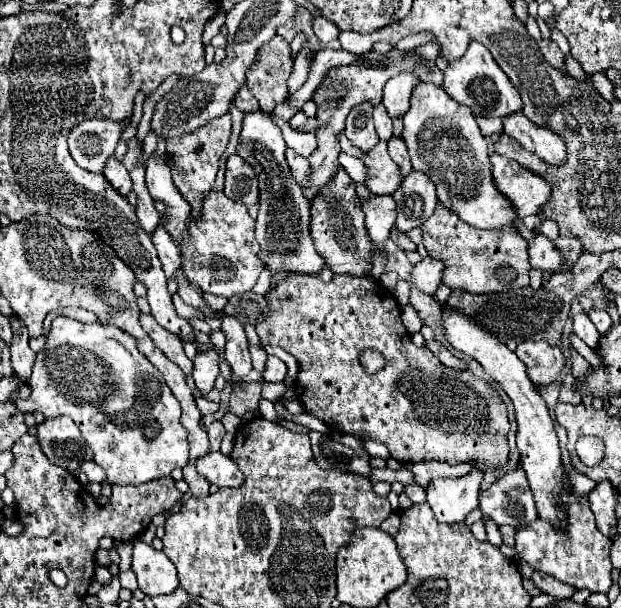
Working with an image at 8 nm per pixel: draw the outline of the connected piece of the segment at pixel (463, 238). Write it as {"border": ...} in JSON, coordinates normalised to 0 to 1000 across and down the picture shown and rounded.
{"border":[[[704,336],[700,349],[678,372],[678,378],[688,418],[707,424],[717,434],[713,467],[723,474],[742,474],[758,484],[787,484],[852,470],[855,434],[849,421],[849,395],[829,375],[758,375],[755,368],[746,368],[733,349],[713,336]]]}

